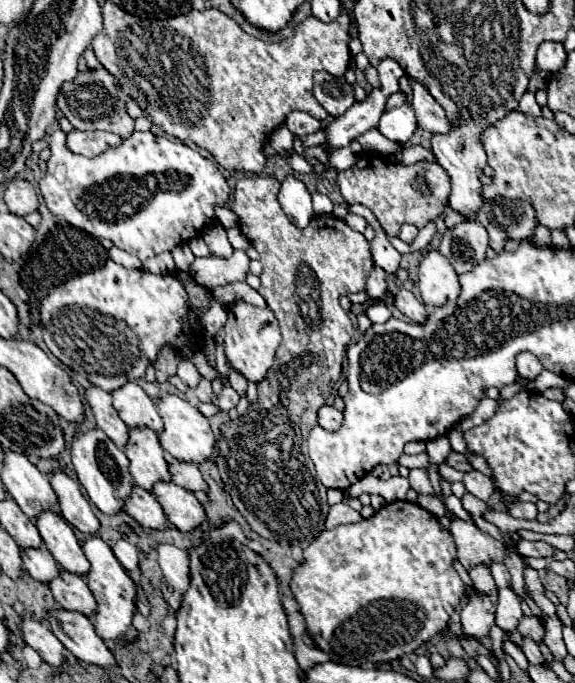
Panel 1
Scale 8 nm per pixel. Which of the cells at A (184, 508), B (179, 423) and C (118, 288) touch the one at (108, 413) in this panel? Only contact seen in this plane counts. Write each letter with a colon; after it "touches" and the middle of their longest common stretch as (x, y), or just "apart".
A: apart
B: apart
C: touches (101, 388)

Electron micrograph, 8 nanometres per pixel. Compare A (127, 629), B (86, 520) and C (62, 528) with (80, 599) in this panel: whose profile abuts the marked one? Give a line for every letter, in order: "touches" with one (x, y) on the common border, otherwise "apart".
A: touches (92, 595)
B: apart
C: touches (72, 572)

